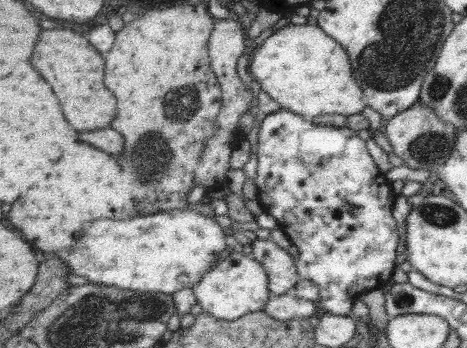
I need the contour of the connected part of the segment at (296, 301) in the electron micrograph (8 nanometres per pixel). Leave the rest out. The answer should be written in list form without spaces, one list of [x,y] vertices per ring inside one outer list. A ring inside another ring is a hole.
[[[281,294],[273,296],[267,300],[262,309],[267,315],[278,320],[292,320],[295,318],[309,318],[317,307],[314,301],[307,301],[292,294]]]

